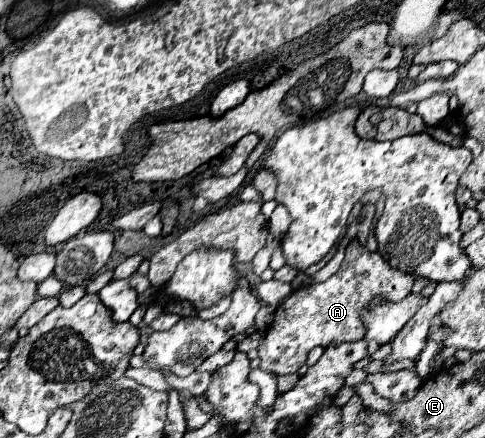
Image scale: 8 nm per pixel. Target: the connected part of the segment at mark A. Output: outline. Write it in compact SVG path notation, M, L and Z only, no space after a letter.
M357 240L347 246L345 260L337 274L321 284L309 284L295 290L285 302L275 310L275 318L267 330L265 340L261 342L259 358L261 370L273 374L293 374L297 372L311 348L315 346L331 346L357 342L365 336L365 326L361 322L361 312L381 296L383 302L395 304L409 296L413 286L413 276L393 268L387 260L381 258L379 252L369 252Z

